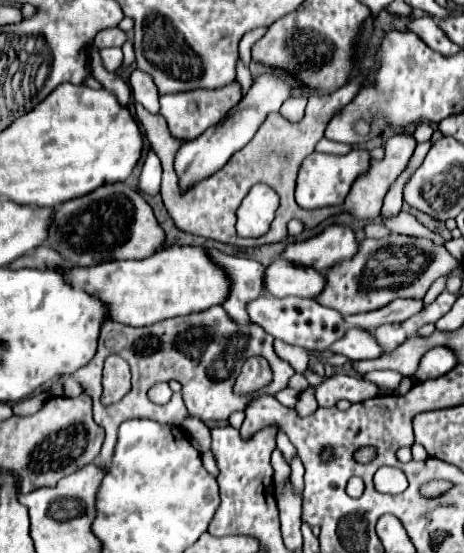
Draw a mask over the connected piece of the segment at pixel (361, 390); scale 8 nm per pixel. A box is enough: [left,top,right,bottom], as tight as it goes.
[314,375,378,407]

